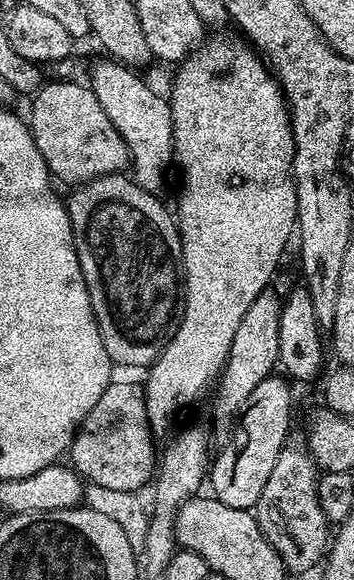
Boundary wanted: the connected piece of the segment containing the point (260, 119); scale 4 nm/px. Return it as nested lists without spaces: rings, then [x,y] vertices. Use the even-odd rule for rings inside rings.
[[[207,40],[204,47],[199,48],[197,52],[193,55],[187,57],[184,61],[177,66],[177,71],[173,74],[173,90],[172,96],[169,98],[170,110],[172,111],[172,119],[174,120],[174,160],[176,162],[177,168],[180,170],[182,168],[182,194],[178,197],[178,213],[176,209],[176,220],[178,223],[178,231],[182,234],[182,276],[184,278],[184,308],[182,310],[182,320],[178,323],[178,330],[172,335],[172,339],[164,348],[162,349],[162,354],[154,360],[153,365],[149,366],[148,372],[150,373],[144,380],[144,388],[146,391],[146,418],[150,424],[150,432],[154,435],[159,435],[158,433],[166,433],[174,425],[174,416],[177,413],[182,413],[185,411],[189,405],[194,405],[202,396],[206,393],[206,388],[210,384],[213,386],[215,382],[219,380],[220,374],[226,366],[226,360],[229,357],[229,349],[233,345],[233,340],[236,336],[236,331],[238,326],[240,326],[240,321],[244,318],[244,315],[248,312],[248,307],[252,306],[252,303],[258,296],[262,293],[267,292],[270,280],[274,277],[274,272],[278,269],[278,260],[282,257],[282,252],[286,249],[286,244],[289,243],[290,237],[292,241],[292,234],[296,229],[296,222],[298,220],[298,204],[296,203],[296,191],[294,190],[294,132],[290,126],[290,110],[286,103],[286,96],[282,94],[282,86],[279,85],[277,77],[270,72],[265,60],[253,48],[247,47],[245,44],[240,46],[233,45],[230,41],[211,41]]]

